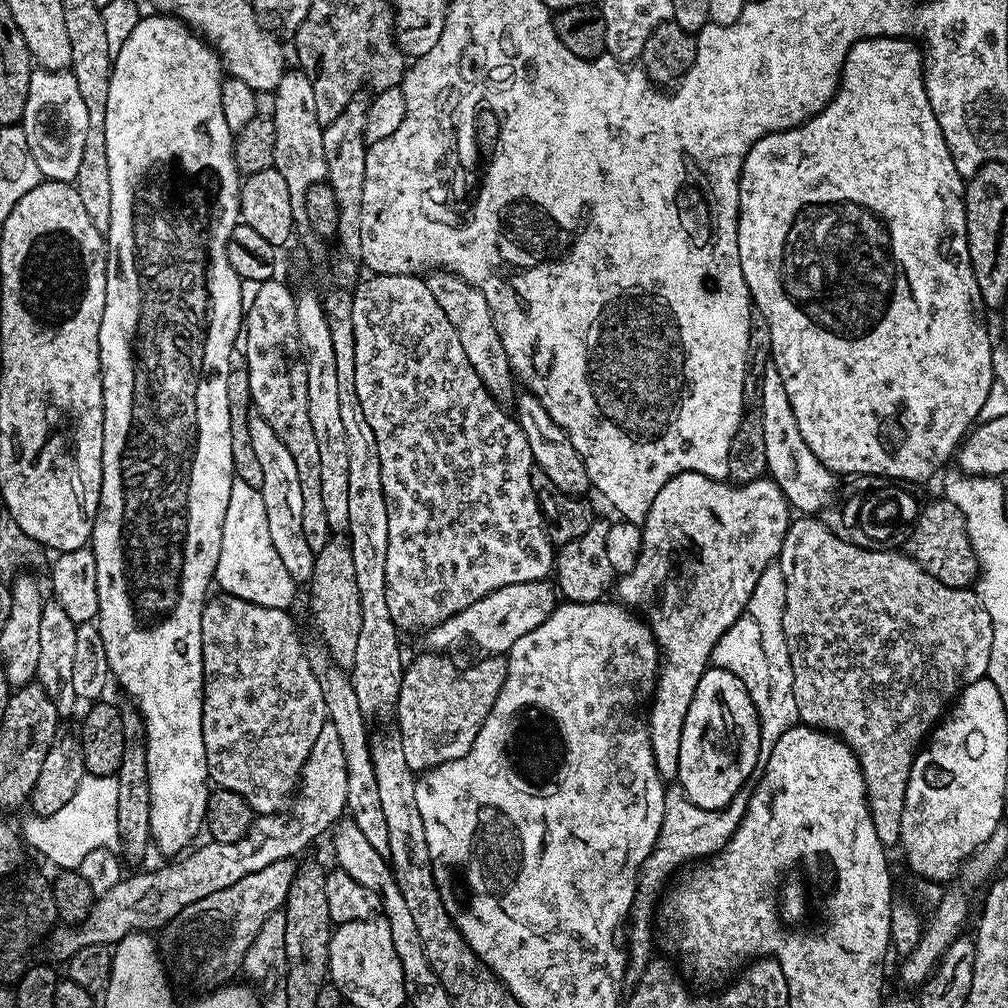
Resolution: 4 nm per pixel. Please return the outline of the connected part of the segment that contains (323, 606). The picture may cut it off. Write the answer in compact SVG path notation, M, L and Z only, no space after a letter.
M330 538L318 553L314 554L314 570L308 581L310 587L310 610L315 628L323 641L323 647L336 665L350 670L354 664L354 657L358 650L359 631L362 630L361 598L358 593L358 582L355 581L355 567L351 545L343 539Z

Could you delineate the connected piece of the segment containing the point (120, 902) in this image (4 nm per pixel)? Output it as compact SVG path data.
M329 722L322 726L302 766L298 787L290 804L292 817L289 820L283 820L285 817L280 814L257 815L252 822L252 831L237 844L208 842L197 852L189 851L181 864L172 864L157 872L140 870L129 880L128 877L121 879L107 896L99 896L93 901L84 921L75 926L60 924L56 930L59 958L66 960L86 946L115 945L133 930L163 929L186 906L210 894L218 894L218 890L226 890L226 886L234 886L234 882L246 878L246 874L262 870L279 860L296 858L315 836L322 835L324 831L327 833L345 815L348 795L348 767L342 754L342 742Z

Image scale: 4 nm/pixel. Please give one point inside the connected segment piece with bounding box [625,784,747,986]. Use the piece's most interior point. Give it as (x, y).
(688, 832)

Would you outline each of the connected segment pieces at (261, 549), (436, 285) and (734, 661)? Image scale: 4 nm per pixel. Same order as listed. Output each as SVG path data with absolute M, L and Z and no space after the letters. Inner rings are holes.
M233 480L230 486L230 506L226 506L226 518L222 522L222 548L218 550L218 566L215 583L220 584L219 591L229 596L237 596L246 602L254 602L267 608L291 609L292 599L296 596L297 581L293 580L290 570L282 566L274 542L270 542L270 525L266 523L266 502L262 502L259 488L246 486L246 482Z
M446 269L431 271L426 277L427 289L434 295L438 306L442 307L452 324L457 325L456 333L459 342L462 343L462 350L470 364L474 366L477 379L481 385L497 400L503 398L511 399L515 393L516 378L509 358L504 350L502 340L495 328L492 312L489 304L479 290L463 279L462 276Z
M769 566L759 576L758 585L755 587L754 594L748 599L748 606L745 608L743 616L718 640L712 651L711 663L717 668L730 670L730 674L737 676L746 686L760 719L760 743L764 746L778 742L778 738L782 738L782 734L786 734L786 730L795 728L798 724L798 706L794 702L792 693L794 678L792 677L784 630L785 602L786 590L779 567Z

